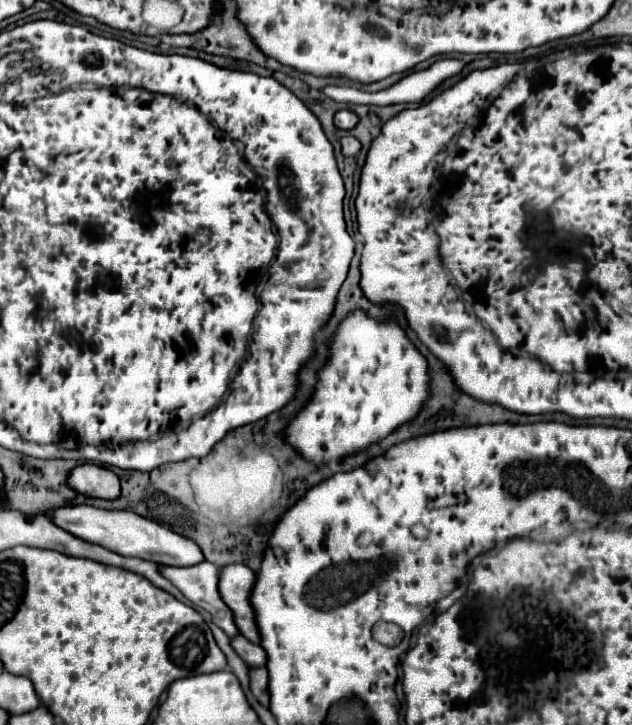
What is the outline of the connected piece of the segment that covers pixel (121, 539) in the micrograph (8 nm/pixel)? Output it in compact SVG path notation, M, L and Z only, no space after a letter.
M81 504L57 508L57 512L51 512L51 516L59 528L73 532L73 536L81 536L81 540L89 540L91 544L101 544L103 548L109 548L111 552L117 552L121 556L135 556L163 566L195 566L203 562L203 554L193 540L183 538L169 528L163 528L161 524L127 510L101 510Z

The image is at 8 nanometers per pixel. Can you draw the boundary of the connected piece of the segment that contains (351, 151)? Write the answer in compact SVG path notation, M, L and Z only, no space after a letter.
M345 136L341 140L341 146L343 146L345 156L355 156L361 150L361 144L359 144L359 140L355 136Z

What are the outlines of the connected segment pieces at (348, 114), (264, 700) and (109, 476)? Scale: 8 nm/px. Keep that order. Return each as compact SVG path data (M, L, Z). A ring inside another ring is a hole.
M339 110L337 116L335 116L335 126L339 130L351 130L351 128L355 128L357 120L359 118L357 118L355 112L351 112L351 110Z
M249 668L249 688L253 696L267 708L269 692L267 692L267 670L265 668Z
M81 464L69 476L69 486L77 492L101 500L115 500L121 494L119 478L115 472L95 464Z

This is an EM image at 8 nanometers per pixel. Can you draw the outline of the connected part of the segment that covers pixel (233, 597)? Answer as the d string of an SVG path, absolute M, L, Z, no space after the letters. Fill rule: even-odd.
M231 564L219 570L219 594L225 600L225 604L233 610L233 620L239 632L253 644L259 644L255 614L249 604L253 584L255 572L243 564Z

